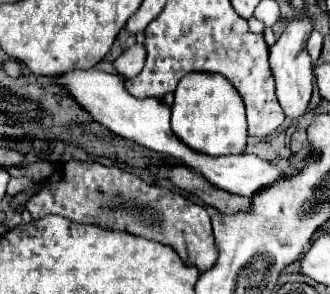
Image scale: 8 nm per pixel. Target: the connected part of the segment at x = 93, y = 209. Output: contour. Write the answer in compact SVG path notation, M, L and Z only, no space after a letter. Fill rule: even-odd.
M68 161L58 167L46 181L42 191L32 195L26 209L34 219L44 215L62 215L70 221L98 223L100 227L124 231L136 237L152 239L176 249L186 265L204 273L216 263L216 245L210 225L210 215L204 205L194 203L184 195L176 195L160 185L150 185L134 173L118 167L104 167L100 163Z

